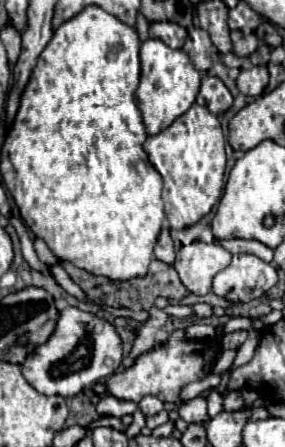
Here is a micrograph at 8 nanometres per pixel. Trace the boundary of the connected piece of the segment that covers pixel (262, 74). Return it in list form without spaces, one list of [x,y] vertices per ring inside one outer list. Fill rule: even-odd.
[[[253,66],[249,70],[241,70],[241,74],[237,76],[237,88],[247,96],[263,94],[267,82],[269,82],[269,72],[265,66]]]

